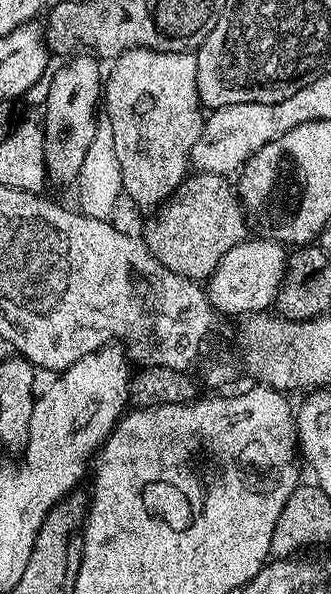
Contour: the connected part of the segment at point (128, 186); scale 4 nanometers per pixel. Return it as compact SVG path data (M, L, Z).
M132 48L111 61L109 68L112 69L109 72L107 69L102 84L102 108L108 111L106 123L114 134L123 195L144 208L155 209L163 205L189 175L192 147L204 129L206 116L196 85L196 57L192 52L155 52L149 48Z

